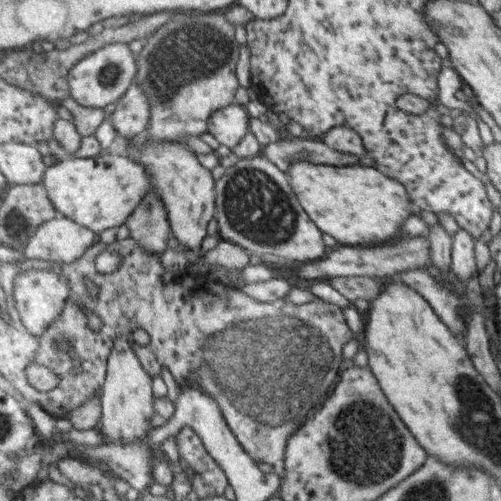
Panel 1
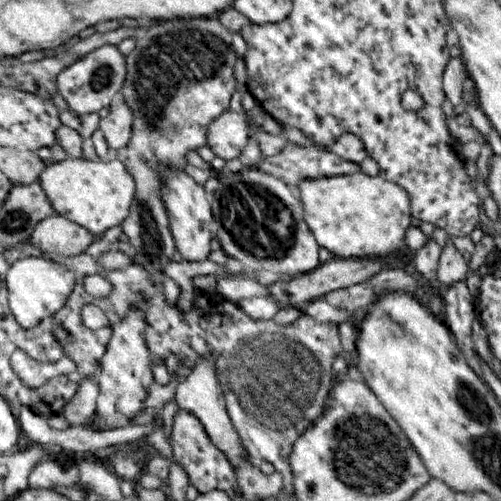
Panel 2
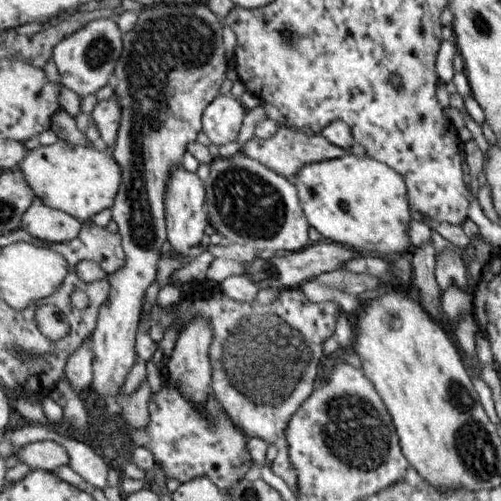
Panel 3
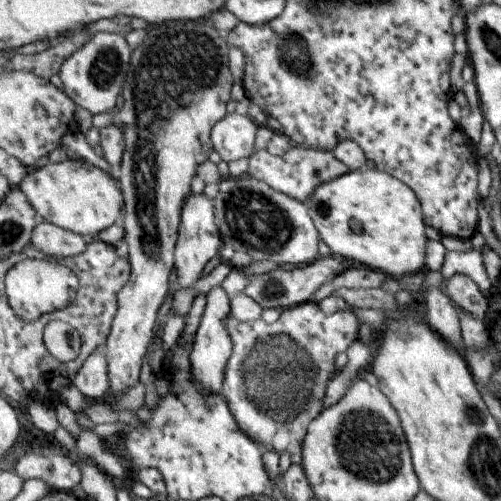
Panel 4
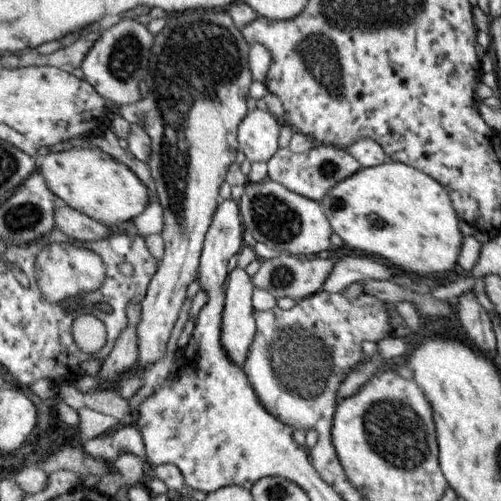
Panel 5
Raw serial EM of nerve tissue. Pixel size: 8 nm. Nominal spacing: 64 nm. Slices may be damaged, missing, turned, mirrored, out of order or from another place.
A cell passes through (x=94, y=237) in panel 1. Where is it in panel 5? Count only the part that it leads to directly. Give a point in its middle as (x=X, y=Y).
(x=79, y=226)

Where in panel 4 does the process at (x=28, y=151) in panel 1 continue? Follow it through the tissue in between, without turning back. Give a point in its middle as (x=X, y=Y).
(x=14, y=169)

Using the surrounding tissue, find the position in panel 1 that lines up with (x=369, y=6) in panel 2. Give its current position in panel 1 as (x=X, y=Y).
(x=359, y=9)

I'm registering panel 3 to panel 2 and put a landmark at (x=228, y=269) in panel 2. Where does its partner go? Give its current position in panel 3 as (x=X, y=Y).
(x=218, y=249)

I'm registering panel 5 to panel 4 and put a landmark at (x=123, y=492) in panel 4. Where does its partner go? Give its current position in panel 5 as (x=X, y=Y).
(x=142, y=485)

